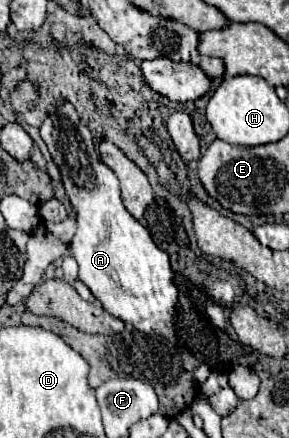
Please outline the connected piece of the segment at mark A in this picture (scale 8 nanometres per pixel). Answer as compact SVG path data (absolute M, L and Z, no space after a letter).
M63 101L49 113L47 125L41 125L41 139L45 141L55 165L61 171L61 181L65 193L77 215L77 231L71 241L71 255L79 263L79 279L91 289L91 293L101 301L101 305L121 321L133 325L141 333L157 333L165 339L175 339L173 313L177 303L177 287L173 283L173 269L169 265L169 255L161 251L151 239L149 231L125 209L119 191L117 175L103 163L89 127L83 123L81 113L71 101Z

